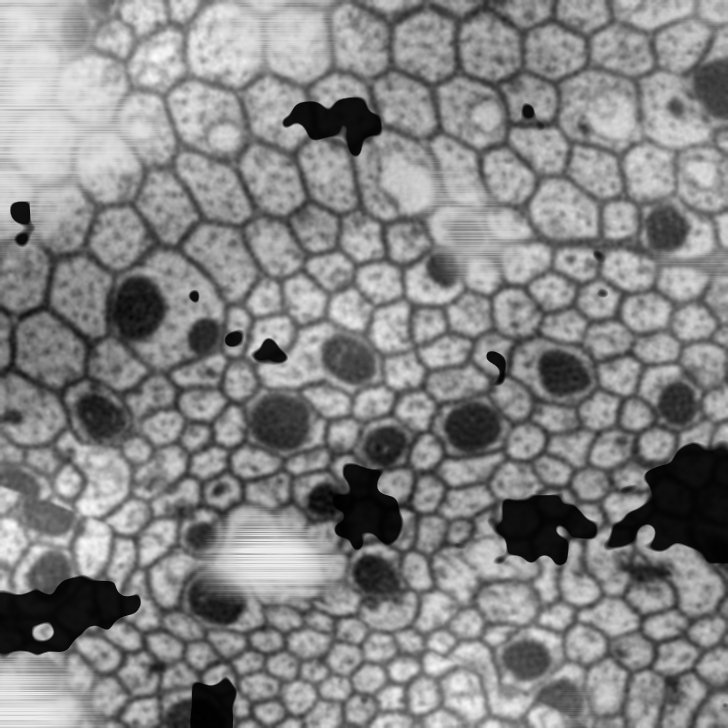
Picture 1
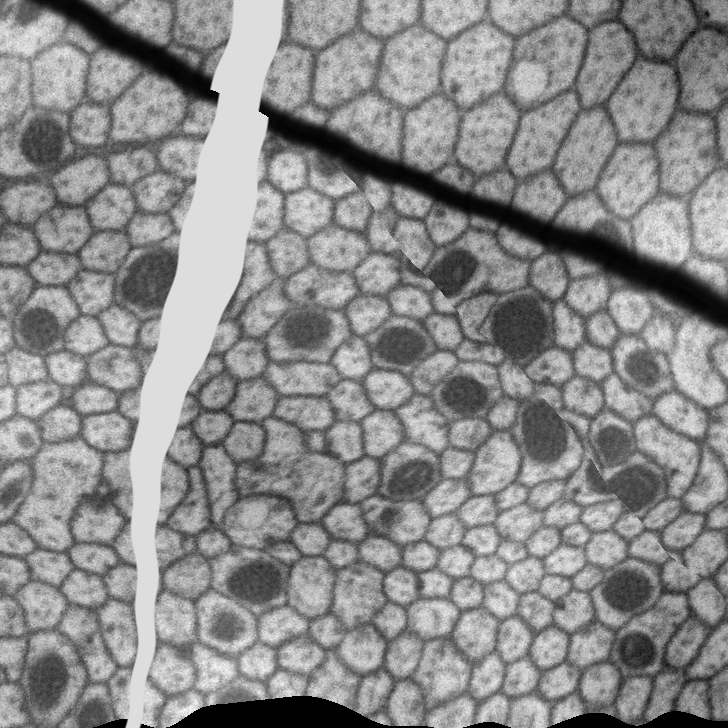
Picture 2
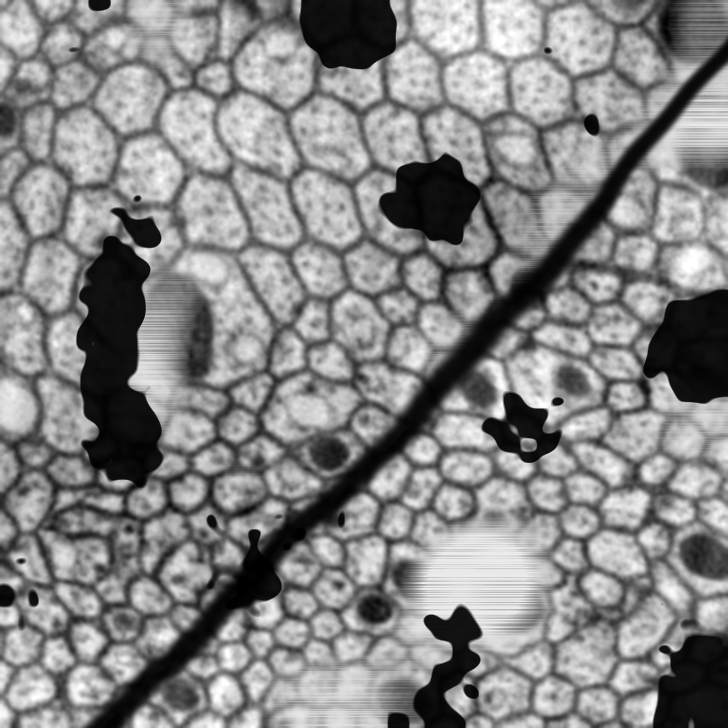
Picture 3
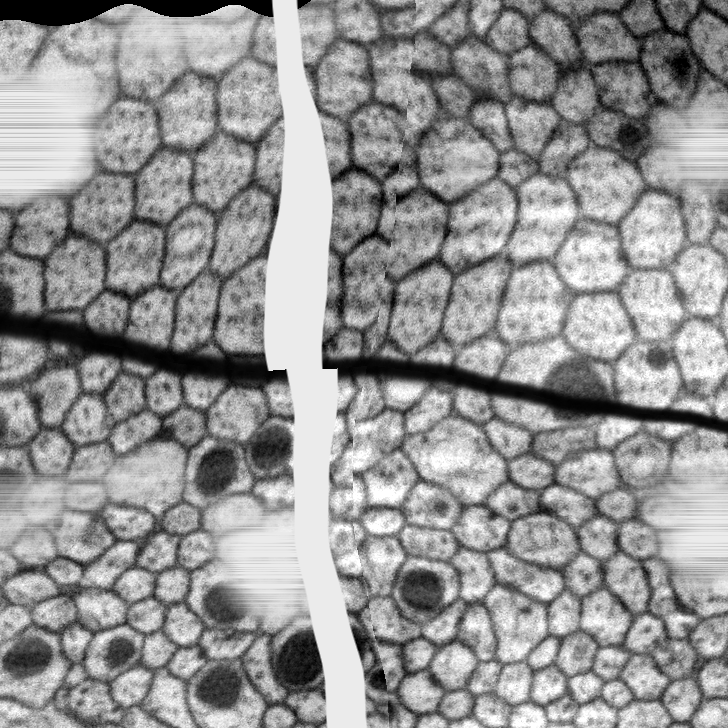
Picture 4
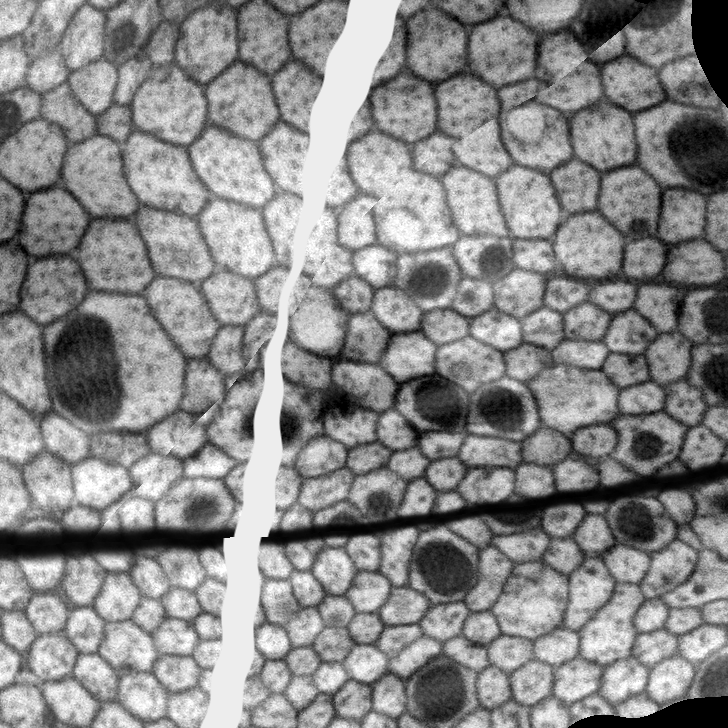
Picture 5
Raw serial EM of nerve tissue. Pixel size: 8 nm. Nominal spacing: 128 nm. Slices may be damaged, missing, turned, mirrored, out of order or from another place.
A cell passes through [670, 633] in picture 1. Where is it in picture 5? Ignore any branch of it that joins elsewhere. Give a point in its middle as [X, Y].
[650, 650]

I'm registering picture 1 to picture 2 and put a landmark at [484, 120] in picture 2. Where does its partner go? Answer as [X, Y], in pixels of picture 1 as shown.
[273, 172]

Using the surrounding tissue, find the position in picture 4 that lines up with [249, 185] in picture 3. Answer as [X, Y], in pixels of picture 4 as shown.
[489, 270]

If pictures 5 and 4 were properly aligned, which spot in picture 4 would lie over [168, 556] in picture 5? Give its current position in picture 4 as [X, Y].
[586, 647]

